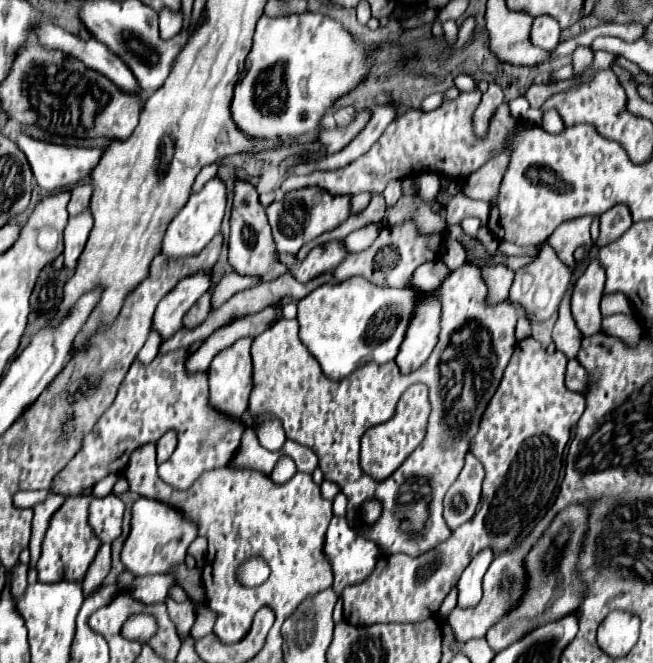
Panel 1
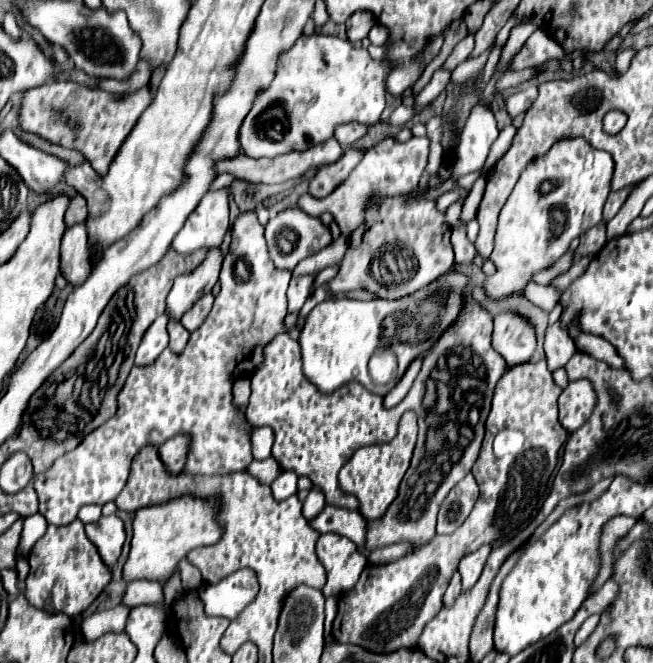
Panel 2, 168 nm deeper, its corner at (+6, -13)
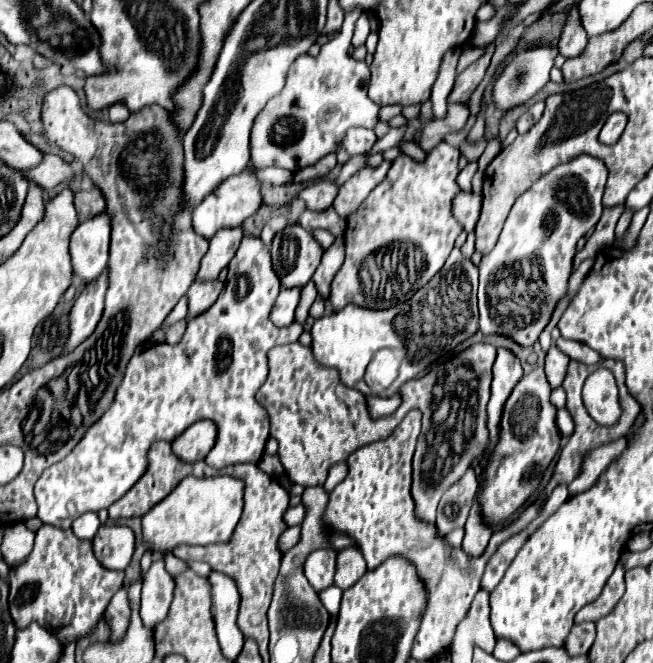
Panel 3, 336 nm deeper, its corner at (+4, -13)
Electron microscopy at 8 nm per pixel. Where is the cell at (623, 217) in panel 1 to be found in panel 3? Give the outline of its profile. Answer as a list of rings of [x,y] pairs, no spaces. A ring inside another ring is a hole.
[[[552,346],[550,352],[546,354],[546,376],[548,376],[548,382],[552,384],[552,390],[562,386],[566,370],[568,370],[568,362],[570,358],[562,354],[556,346]]]

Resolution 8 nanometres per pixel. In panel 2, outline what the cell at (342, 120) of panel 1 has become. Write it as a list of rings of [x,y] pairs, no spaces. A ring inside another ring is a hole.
[[[346,122],[346,124],[338,124],[338,128],[334,130],[334,138],[344,146],[350,148],[356,144],[356,140],[360,136],[366,134],[366,126],[358,124],[358,122]]]

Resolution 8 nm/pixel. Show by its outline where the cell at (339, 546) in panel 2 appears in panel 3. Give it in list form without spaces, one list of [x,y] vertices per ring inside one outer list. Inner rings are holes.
[[[316,548],[306,556],[304,574],[314,590],[324,590],[334,584],[336,554],[334,548]]]

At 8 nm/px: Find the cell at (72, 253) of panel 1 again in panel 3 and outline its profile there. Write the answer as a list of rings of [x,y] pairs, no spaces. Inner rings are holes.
[[[106,212],[78,224],[70,240],[74,274],[78,274],[86,282],[96,280],[108,264],[108,248],[110,220]]]

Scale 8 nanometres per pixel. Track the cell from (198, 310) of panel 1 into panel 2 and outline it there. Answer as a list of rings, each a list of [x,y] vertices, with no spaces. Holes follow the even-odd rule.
[[[212,294],[202,296],[202,298],[182,316],[180,324],[182,324],[188,332],[194,332],[194,330],[206,320],[206,316],[208,316],[208,312],[210,312],[210,308],[212,308],[212,302],[214,302],[214,296],[212,296]]]

